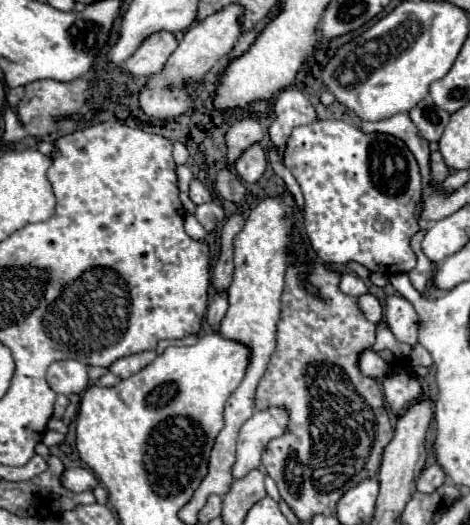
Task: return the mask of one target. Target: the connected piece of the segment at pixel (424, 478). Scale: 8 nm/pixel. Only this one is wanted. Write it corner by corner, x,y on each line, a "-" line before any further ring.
430,465
430,467
426,467
426,469
420,473
420,477
418,477
418,481
416,481
416,489
422,491
422,493
432,493
432,491
434,491
436,487
440,487
444,481
446,481
444,471
442,471
438,465

